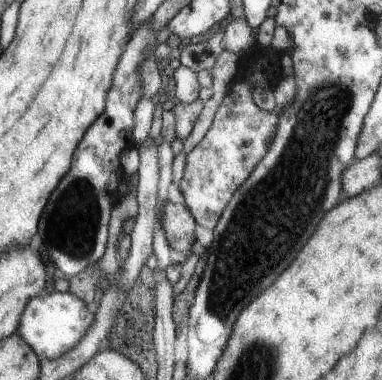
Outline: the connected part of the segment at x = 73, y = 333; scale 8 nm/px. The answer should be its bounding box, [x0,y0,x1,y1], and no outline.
[16,292,95,359]

